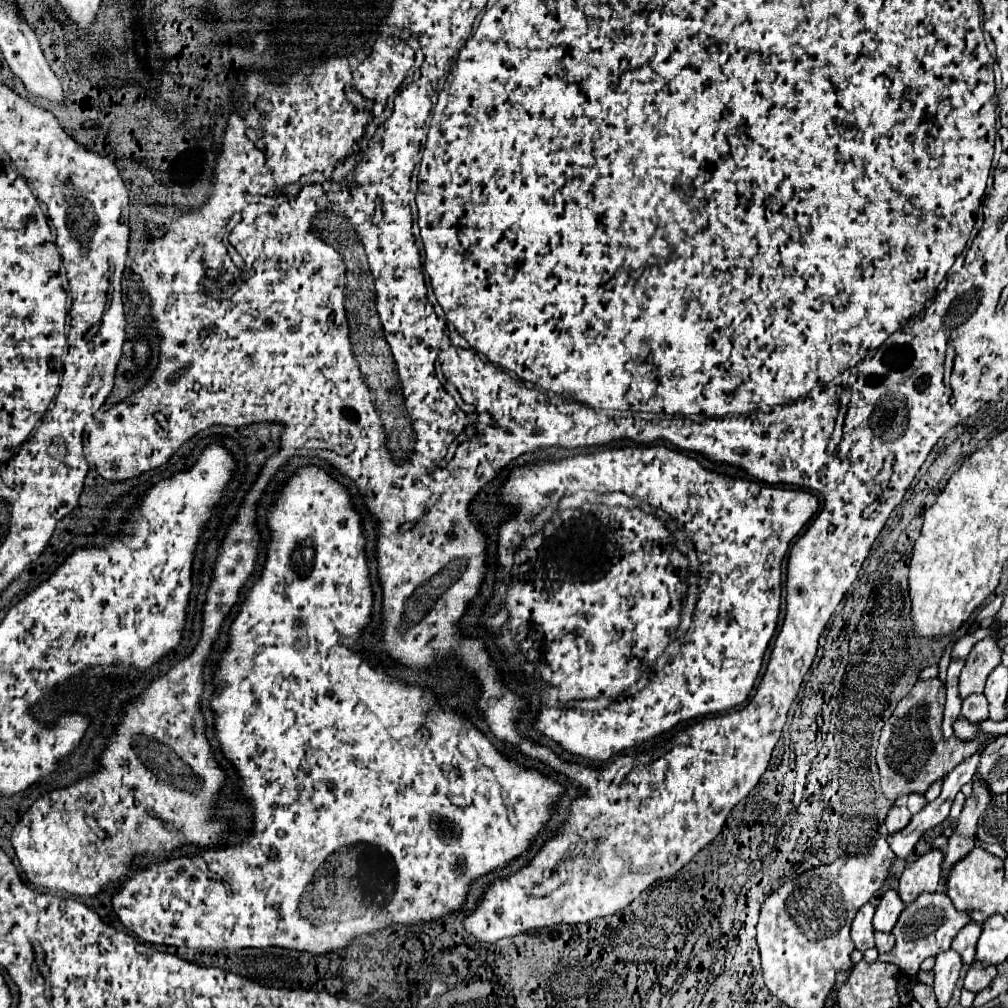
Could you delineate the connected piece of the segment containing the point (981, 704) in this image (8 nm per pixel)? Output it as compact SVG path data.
M984 694L966 696L962 702L962 716L970 722L986 720L988 718L988 700L984 700Z

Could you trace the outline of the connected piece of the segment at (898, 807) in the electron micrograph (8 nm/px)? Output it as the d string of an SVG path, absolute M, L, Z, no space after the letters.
M894 804L894 806L890 808L888 816L886 816L886 830L888 830L890 834L900 832L900 830L904 830L904 828L908 826L910 818L912 818L912 814L908 812L908 808L906 808L904 804Z

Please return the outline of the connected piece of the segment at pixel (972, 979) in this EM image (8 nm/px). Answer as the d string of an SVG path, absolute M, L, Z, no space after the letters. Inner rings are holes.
M972 964L972 968L968 970L966 974L966 980L964 980L964 988L978 994L982 992L984 988L990 986L990 982L996 978L996 966L982 966L982 964Z

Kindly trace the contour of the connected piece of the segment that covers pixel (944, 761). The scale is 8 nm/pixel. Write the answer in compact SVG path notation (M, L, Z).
M938 676L922 680L916 682L916 686L898 702L894 714L884 724L878 742L876 762L880 768L882 794L890 802L898 802L902 798L908 798L910 794L924 794L936 780L946 778L946 774L952 772L960 762L964 762L976 752L982 752L992 740L1002 736L978 732L974 740L960 740L956 736L946 740L942 734L944 704L946 688L942 680Z

